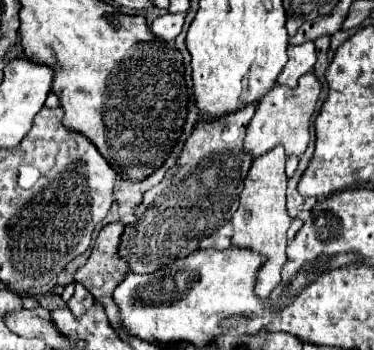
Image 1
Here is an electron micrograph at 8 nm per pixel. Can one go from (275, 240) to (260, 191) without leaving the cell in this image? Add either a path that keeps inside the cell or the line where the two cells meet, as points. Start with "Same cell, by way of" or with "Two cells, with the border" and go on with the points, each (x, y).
Same cell, by way of (264, 215)

